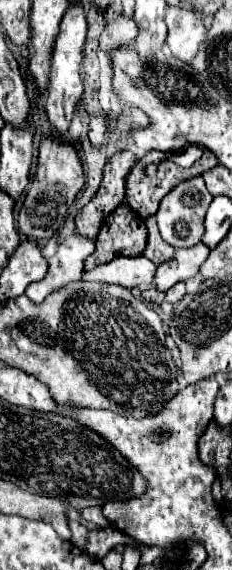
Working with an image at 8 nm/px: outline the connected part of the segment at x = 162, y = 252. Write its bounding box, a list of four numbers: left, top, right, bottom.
[143,217,175,265]

